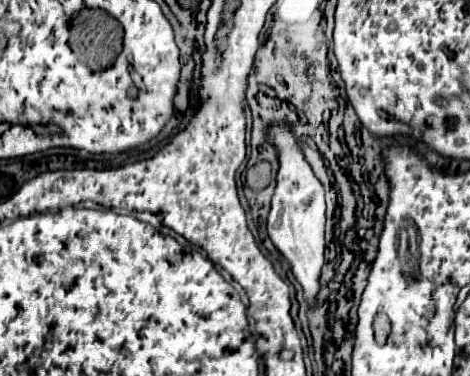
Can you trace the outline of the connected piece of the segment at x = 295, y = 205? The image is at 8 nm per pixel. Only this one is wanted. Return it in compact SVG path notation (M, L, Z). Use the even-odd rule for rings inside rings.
M275 123L269 129L271 143L279 153L279 173L277 187L271 201L267 233L277 251L287 259L295 279L305 291L305 301L309 309L317 307L317 295L321 291L321 269L325 265L325 191L321 181L313 175L309 163L303 159L297 139L291 133L291 127L285 123Z

